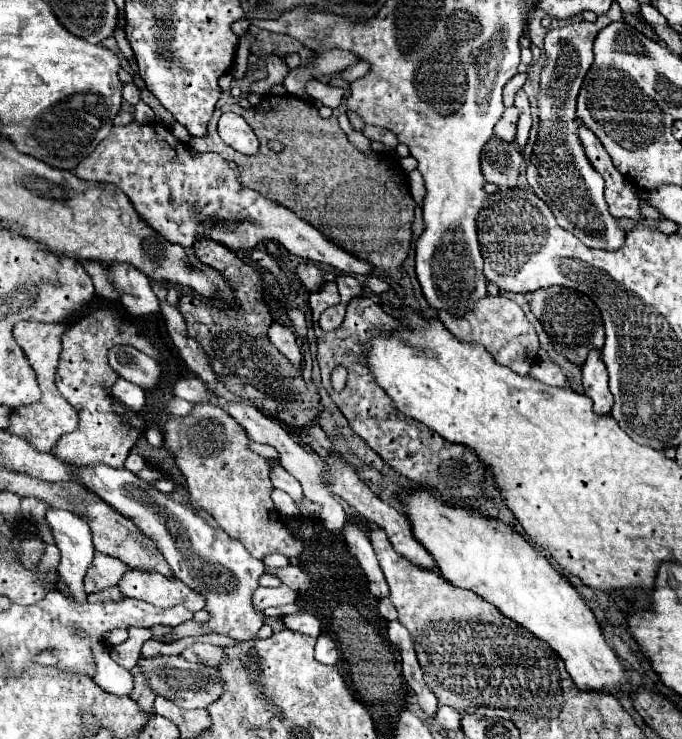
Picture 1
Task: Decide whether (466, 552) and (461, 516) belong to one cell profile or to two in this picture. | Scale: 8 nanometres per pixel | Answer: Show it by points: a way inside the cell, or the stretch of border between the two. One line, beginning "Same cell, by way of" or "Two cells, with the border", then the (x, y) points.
Same cell, by way of (468, 534)

